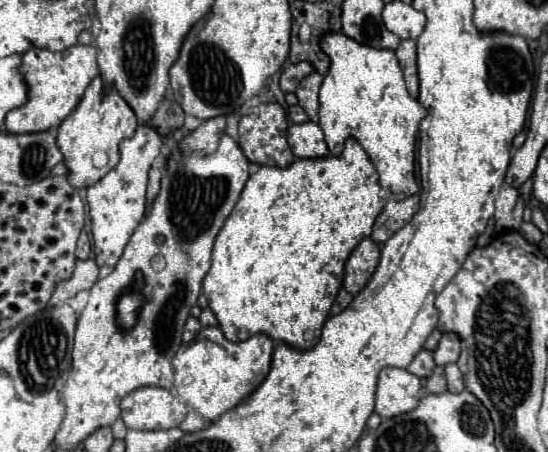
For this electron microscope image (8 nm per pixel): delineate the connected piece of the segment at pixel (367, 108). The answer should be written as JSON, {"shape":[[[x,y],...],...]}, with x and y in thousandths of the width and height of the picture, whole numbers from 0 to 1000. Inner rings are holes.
{"shape":[[[628,73],[584,82],[588,113],[602,126],[602,153],[584,192],[584,281],[606,343],[620,343],[628,312],[646,303],[682,361],[693,409],[712,418],[715,440],[759,431],[766,412],[755,396],[755,316],[766,268],[781,246],[745,210],[737,166],[715,108],[661,100]]]}

